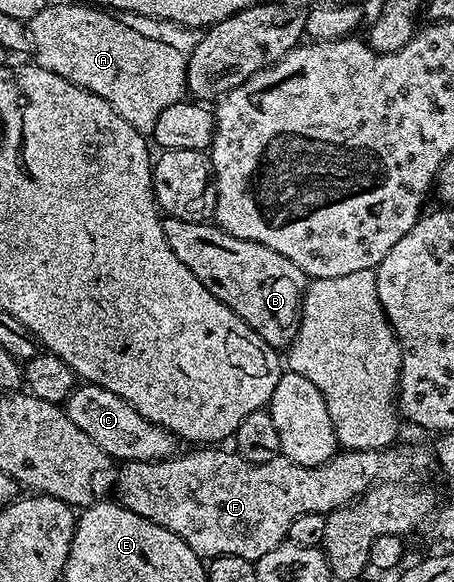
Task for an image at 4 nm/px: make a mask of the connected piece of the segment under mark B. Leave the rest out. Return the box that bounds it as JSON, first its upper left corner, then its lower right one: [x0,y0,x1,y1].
[163,218,307,349]

